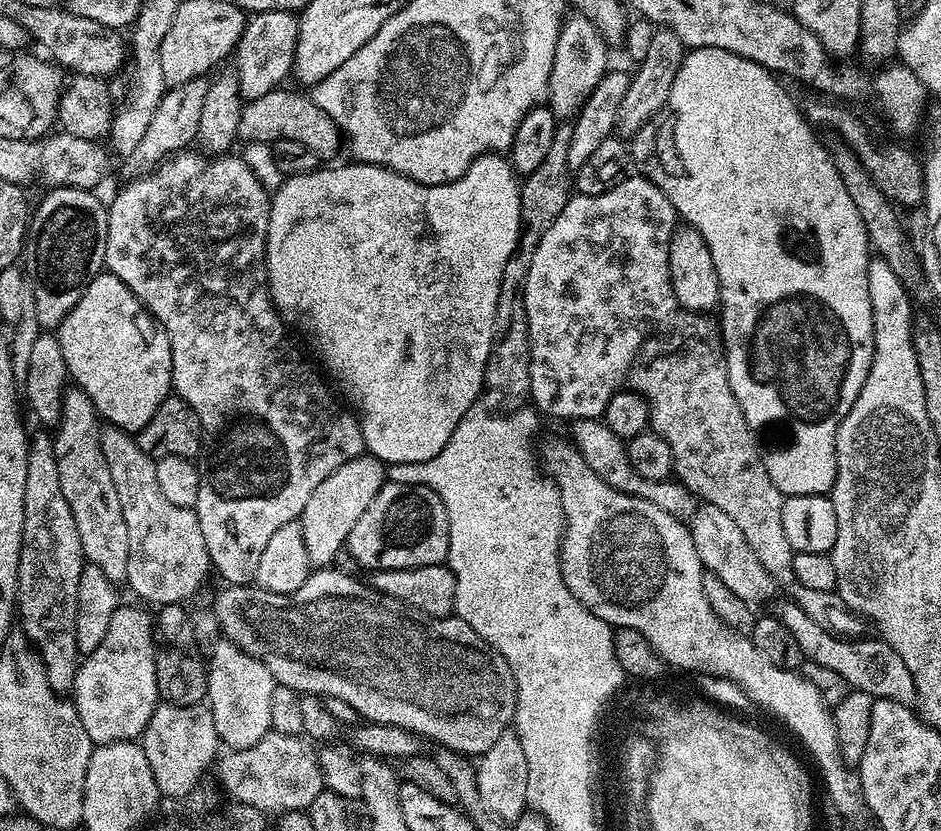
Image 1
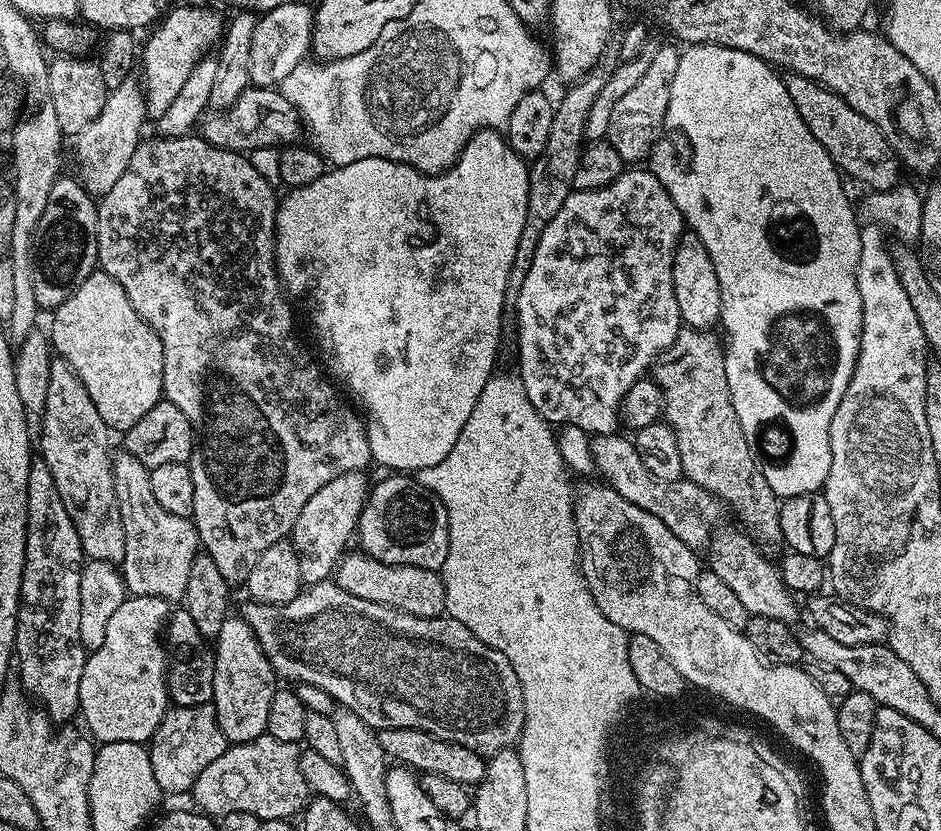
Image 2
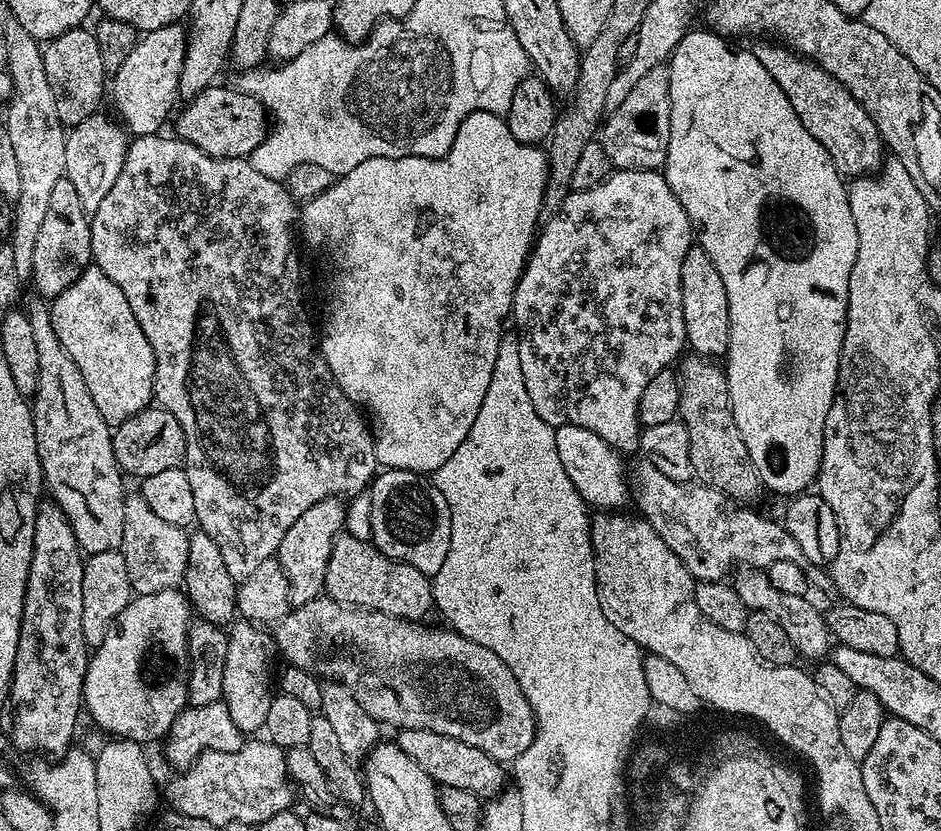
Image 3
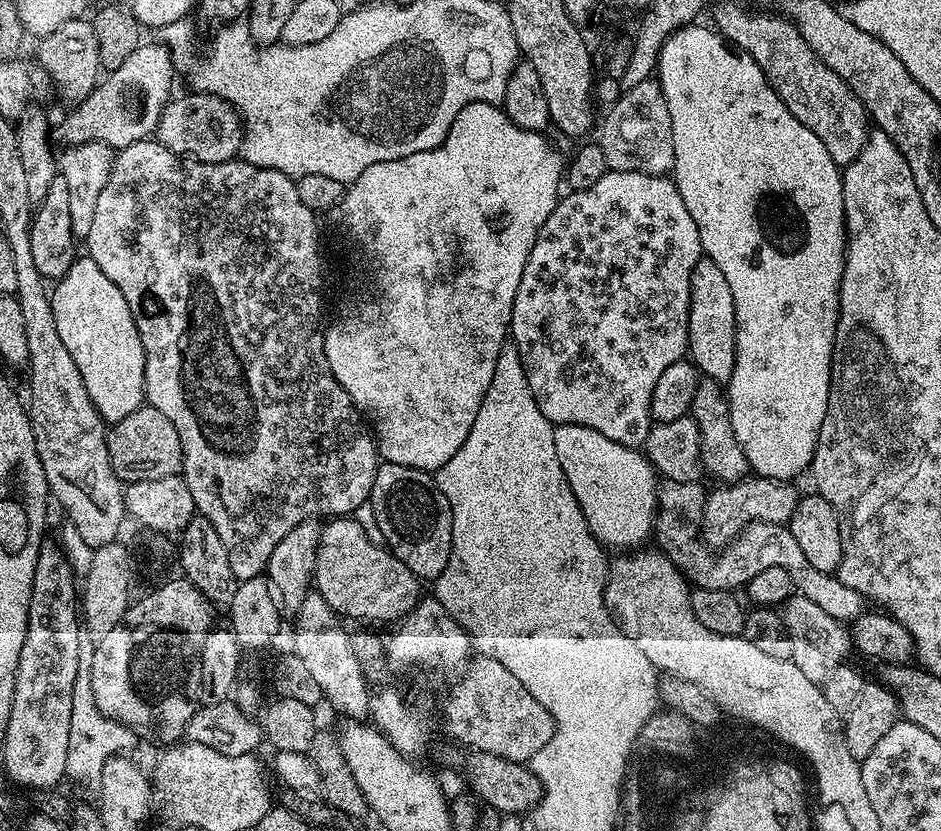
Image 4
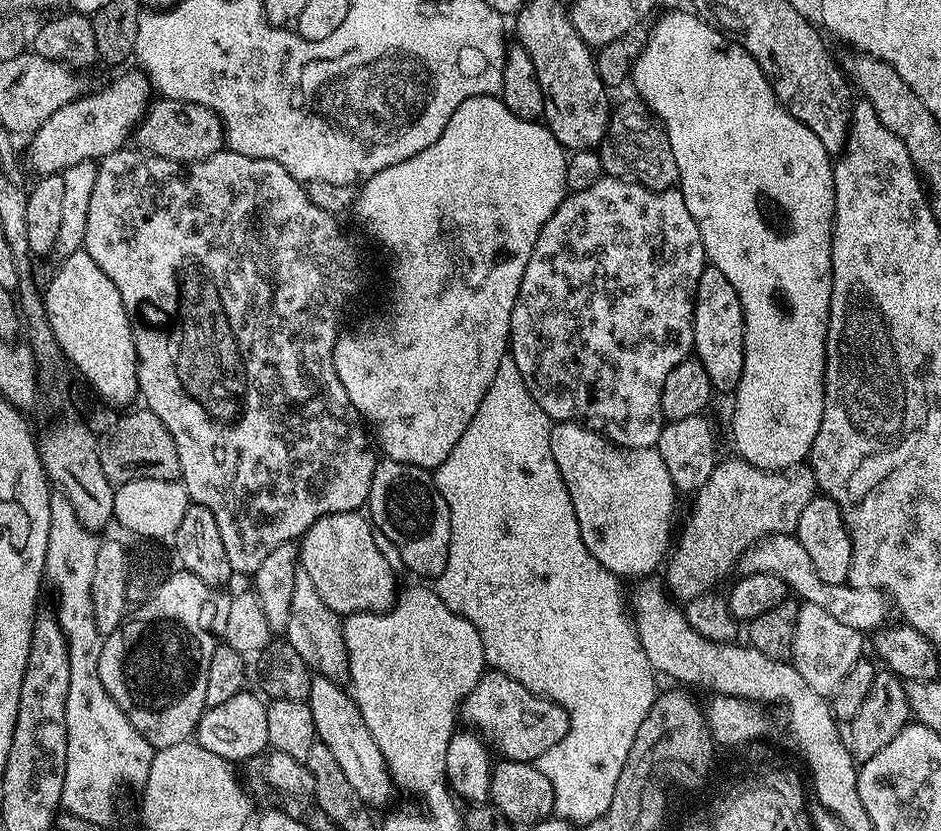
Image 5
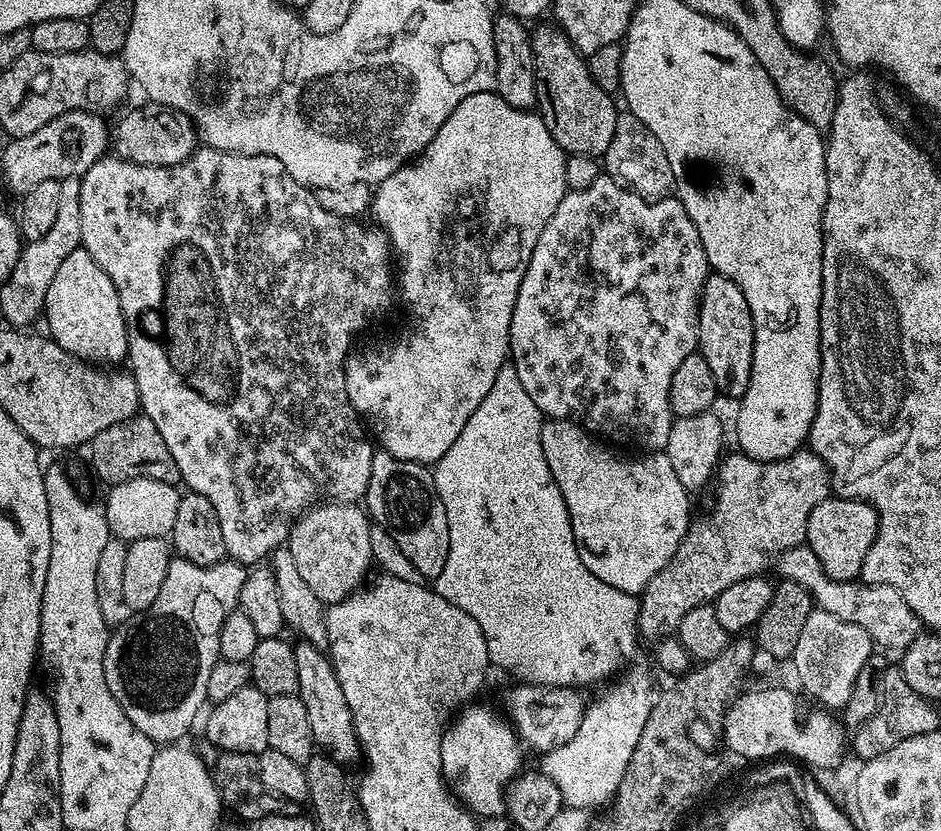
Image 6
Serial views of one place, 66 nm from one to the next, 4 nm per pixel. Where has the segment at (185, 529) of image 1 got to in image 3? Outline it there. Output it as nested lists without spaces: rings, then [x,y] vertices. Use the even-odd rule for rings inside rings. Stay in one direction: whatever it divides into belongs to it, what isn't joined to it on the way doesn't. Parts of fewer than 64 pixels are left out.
[[[132,494],[125,495],[124,533],[122,534],[119,551],[123,552],[126,558],[126,574],[130,574],[133,593],[154,594],[171,588],[179,589],[183,585],[184,575],[186,574],[188,537],[189,533],[185,529],[158,518],[158,514],[154,514],[154,510],[150,510],[150,506],[146,506],[143,496],[139,494],[133,494],[133,496]]]

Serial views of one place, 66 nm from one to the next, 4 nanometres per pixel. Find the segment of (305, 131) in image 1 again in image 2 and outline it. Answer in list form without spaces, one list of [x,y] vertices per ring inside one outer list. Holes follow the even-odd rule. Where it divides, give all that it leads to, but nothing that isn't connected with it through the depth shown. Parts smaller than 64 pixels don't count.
[[[255,86],[247,88],[228,109],[213,111],[202,120],[205,140],[209,140],[215,148],[229,148],[231,152],[241,154],[251,154],[259,148],[291,145],[300,128],[302,132],[302,121],[296,113],[296,107],[286,102],[286,98],[276,88]]]

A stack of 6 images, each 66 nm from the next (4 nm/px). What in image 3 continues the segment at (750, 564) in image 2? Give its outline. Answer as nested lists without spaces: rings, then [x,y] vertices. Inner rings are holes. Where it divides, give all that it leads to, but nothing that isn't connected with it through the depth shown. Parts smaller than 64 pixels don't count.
[[[751,566],[741,567],[735,573],[735,576],[734,587],[738,598],[742,598],[742,602],[746,602],[749,610],[765,612],[770,614],[770,618],[777,620],[782,626],[782,630],[786,630],[786,634],[790,637],[790,642],[794,642],[796,651],[801,657],[809,656],[812,662],[816,662],[829,655],[830,633],[825,613],[823,611],[819,612],[808,601],[809,597],[807,595],[782,594],[770,582],[767,571]]]

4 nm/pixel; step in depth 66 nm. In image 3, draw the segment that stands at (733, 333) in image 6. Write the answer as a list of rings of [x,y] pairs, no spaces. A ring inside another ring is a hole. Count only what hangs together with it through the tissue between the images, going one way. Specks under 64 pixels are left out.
[[[699,246],[691,248],[686,258],[682,258],[682,318],[686,322],[687,347],[695,355],[705,358],[727,357],[730,310],[726,302],[726,286],[722,286],[722,277],[718,270],[714,270],[710,254],[706,254],[706,250]]]

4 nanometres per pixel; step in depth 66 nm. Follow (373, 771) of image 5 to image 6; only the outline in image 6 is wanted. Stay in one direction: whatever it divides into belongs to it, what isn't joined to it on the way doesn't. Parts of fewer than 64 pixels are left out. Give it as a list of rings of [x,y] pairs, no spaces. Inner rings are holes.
[[[300,642],[294,647],[294,666],[298,674],[298,695],[302,706],[306,706],[310,734],[314,734],[317,749],[323,750],[341,766],[349,766],[355,760],[359,761],[362,756],[360,740],[356,736],[346,694],[342,694],[342,686],[338,686],[331,659],[317,645]]]

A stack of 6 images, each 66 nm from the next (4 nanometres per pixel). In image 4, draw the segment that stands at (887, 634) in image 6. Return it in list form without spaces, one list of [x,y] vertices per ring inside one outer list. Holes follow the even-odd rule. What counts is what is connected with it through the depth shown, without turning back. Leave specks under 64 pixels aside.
[[[752,522],[731,544],[719,549],[718,554],[708,555],[712,556],[692,556],[689,560],[679,561],[680,571],[697,588],[736,592],[747,586],[754,574],[759,574],[769,566],[782,566],[790,574],[790,578],[794,578],[797,593],[810,598],[810,602],[818,602],[818,606],[822,606],[822,610],[826,610],[830,618],[851,622],[866,611],[866,601],[862,594],[858,594],[858,590],[850,590],[850,586],[840,581],[839,575],[810,566],[806,554],[802,554],[802,549],[787,524]],[[748,551],[752,551],[752,560],[740,560],[744,552]]]

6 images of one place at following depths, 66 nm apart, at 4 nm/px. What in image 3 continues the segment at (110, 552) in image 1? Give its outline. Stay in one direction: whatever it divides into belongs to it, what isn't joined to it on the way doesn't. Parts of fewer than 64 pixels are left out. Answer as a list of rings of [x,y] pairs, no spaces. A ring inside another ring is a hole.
[[[35,299],[26,305],[30,318],[30,330],[34,330],[34,342],[38,345],[38,386],[30,407],[38,446],[38,458],[44,471],[44,483],[47,491],[52,491],[49,492],[51,499],[55,500],[66,514],[74,530],[74,538],[80,544],[81,553],[93,556],[102,554],[102,550],[117,550],[124,533],[126,489],[123,488],[125,477],[114,458],[113,429],[102,418],[102,414],[98,414],[98,406],[94,406],[94,398],[90,398],[90,390],[82,379],[82,370],[74,366],[74,358],[66,354],[66,346],[58,342],[58,334],[54,334],[52,325],[51,307],[43,299]]]

